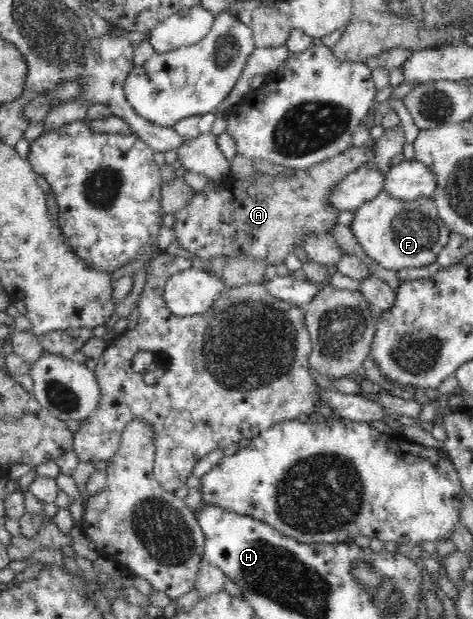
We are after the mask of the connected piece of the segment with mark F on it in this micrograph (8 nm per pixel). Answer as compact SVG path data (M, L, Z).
M386 190L357 209L349 224L351 232L369 258L388 270L396 271L412 266L422 268L436 262L440 251L448 244L450 235L432 197L401 201L392 198Z

